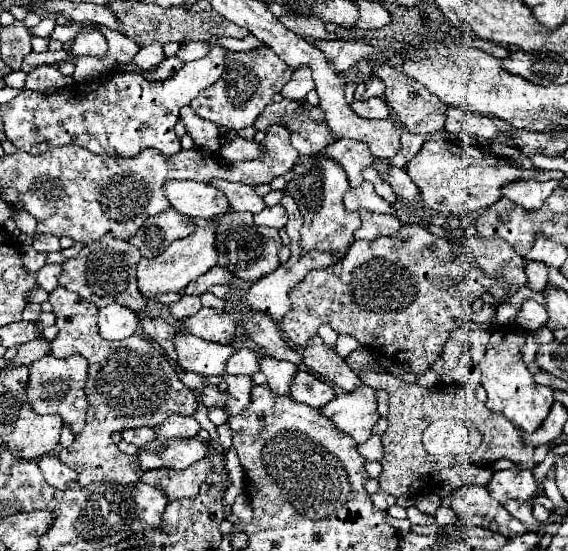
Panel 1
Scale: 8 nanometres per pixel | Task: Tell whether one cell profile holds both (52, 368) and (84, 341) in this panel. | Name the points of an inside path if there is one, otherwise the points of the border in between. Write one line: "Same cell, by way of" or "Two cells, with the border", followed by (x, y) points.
Two cells, with the border (51, 355), (59, 359), (63, 355), (80, 355), (87, 358), (89, 364), (84, 388), (87, 398), (85, 426), (78, 435), (75, 435)

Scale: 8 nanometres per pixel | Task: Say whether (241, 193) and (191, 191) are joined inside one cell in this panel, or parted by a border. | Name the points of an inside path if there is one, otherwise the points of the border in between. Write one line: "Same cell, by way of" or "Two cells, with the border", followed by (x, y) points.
Two cells, with the border (205, 182), (207, 185), (214, 185), (214, 188), (219, 188), (220, 190), (222, 190), (222, 192), (224, 192), (226, 198), (228, 199), (230, 208)

